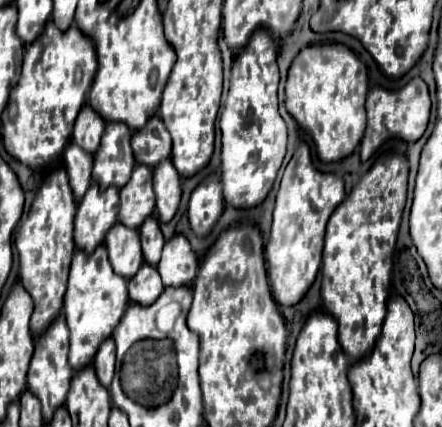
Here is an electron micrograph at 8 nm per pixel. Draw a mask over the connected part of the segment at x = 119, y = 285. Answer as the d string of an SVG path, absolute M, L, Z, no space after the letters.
M101 245L91 255L77 251L71 263L69 285L63 305L65 323L69 329L69 365L73 367L73 371L81 371L93 363L99 345L111 337L115 325L121 321L127 309L127 303L127 279L119 277L111 269L107 249Z

